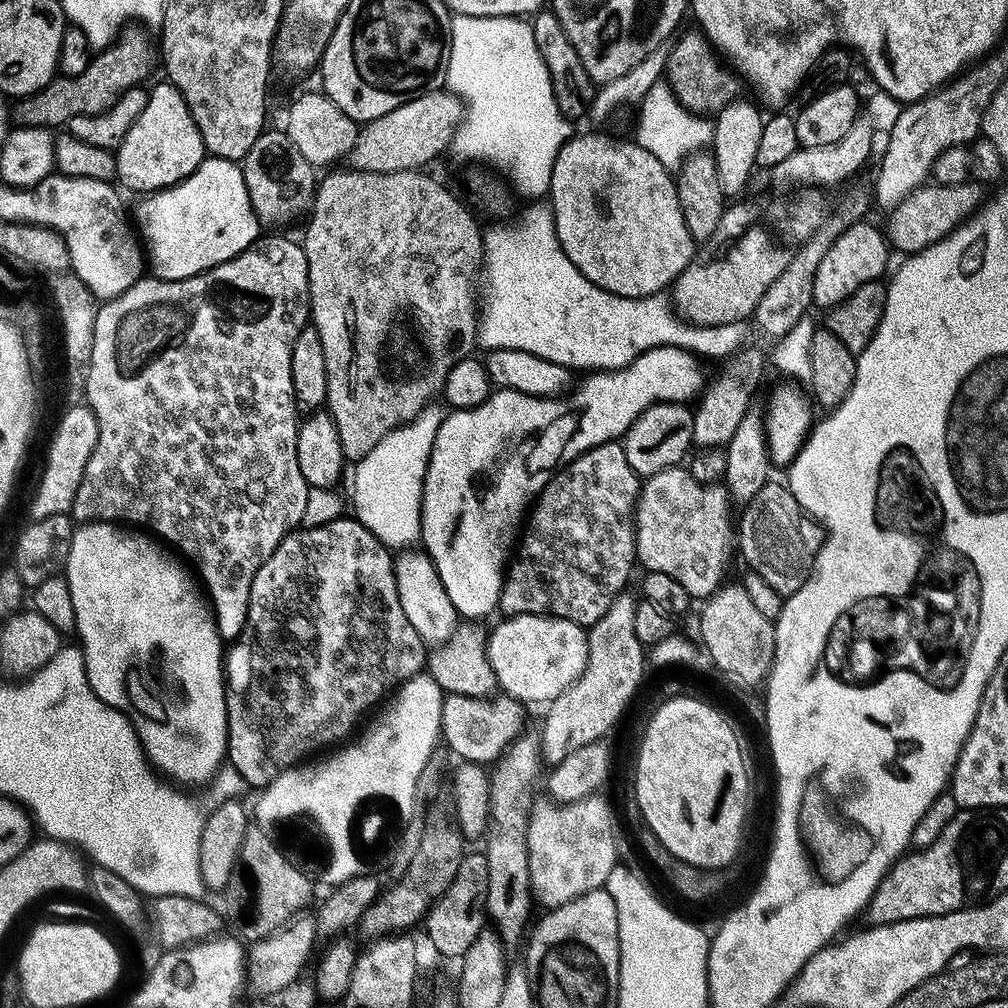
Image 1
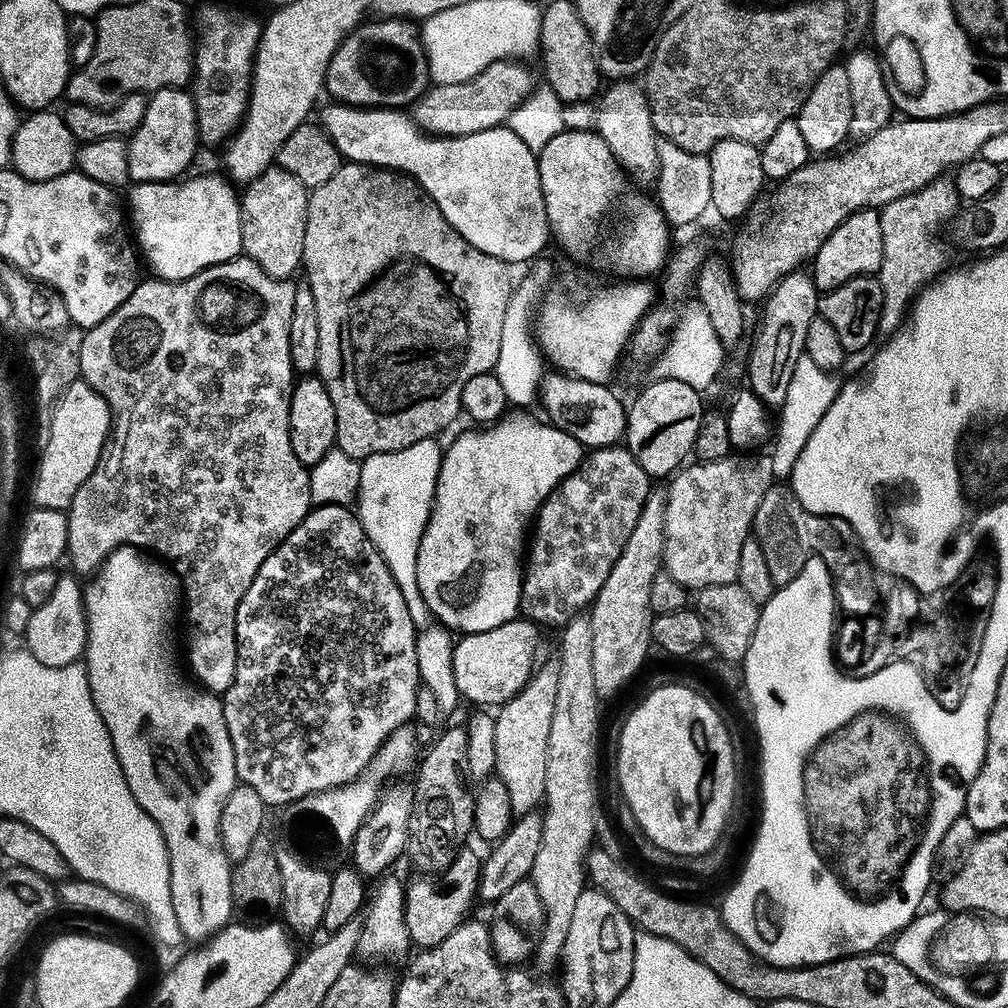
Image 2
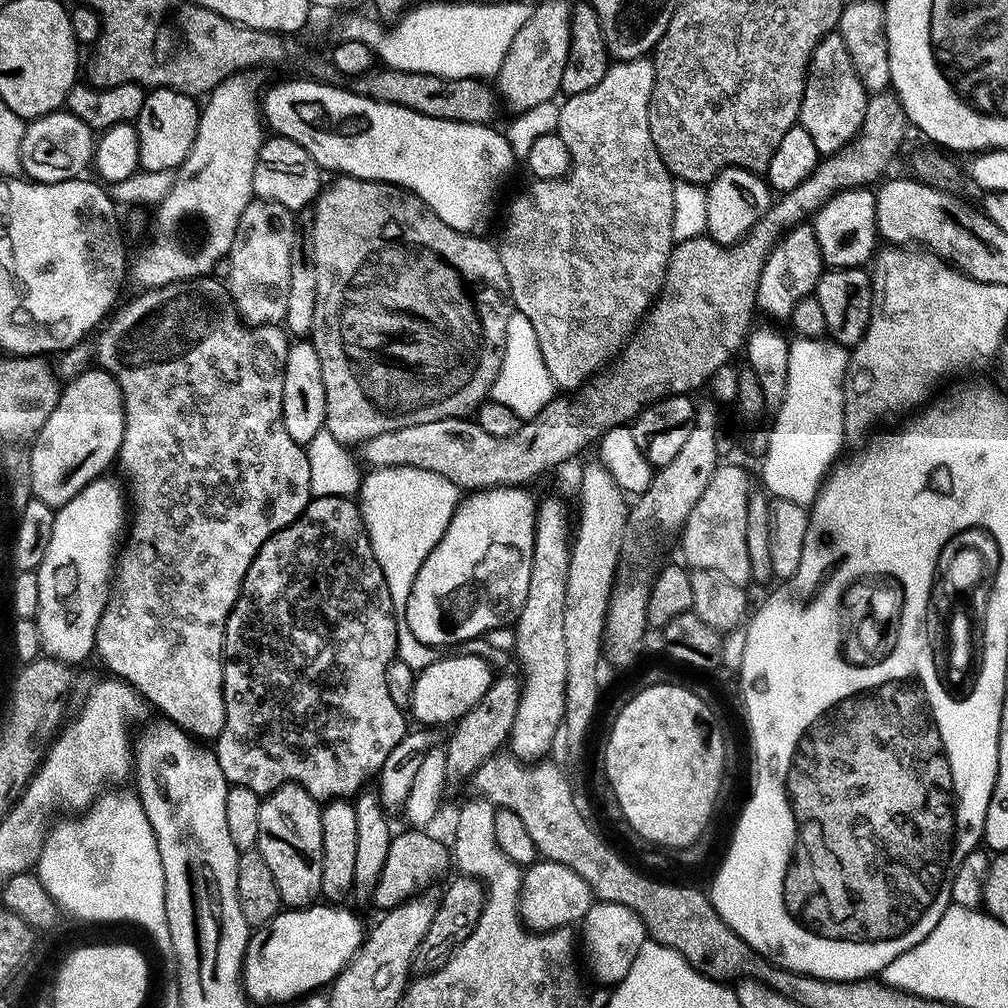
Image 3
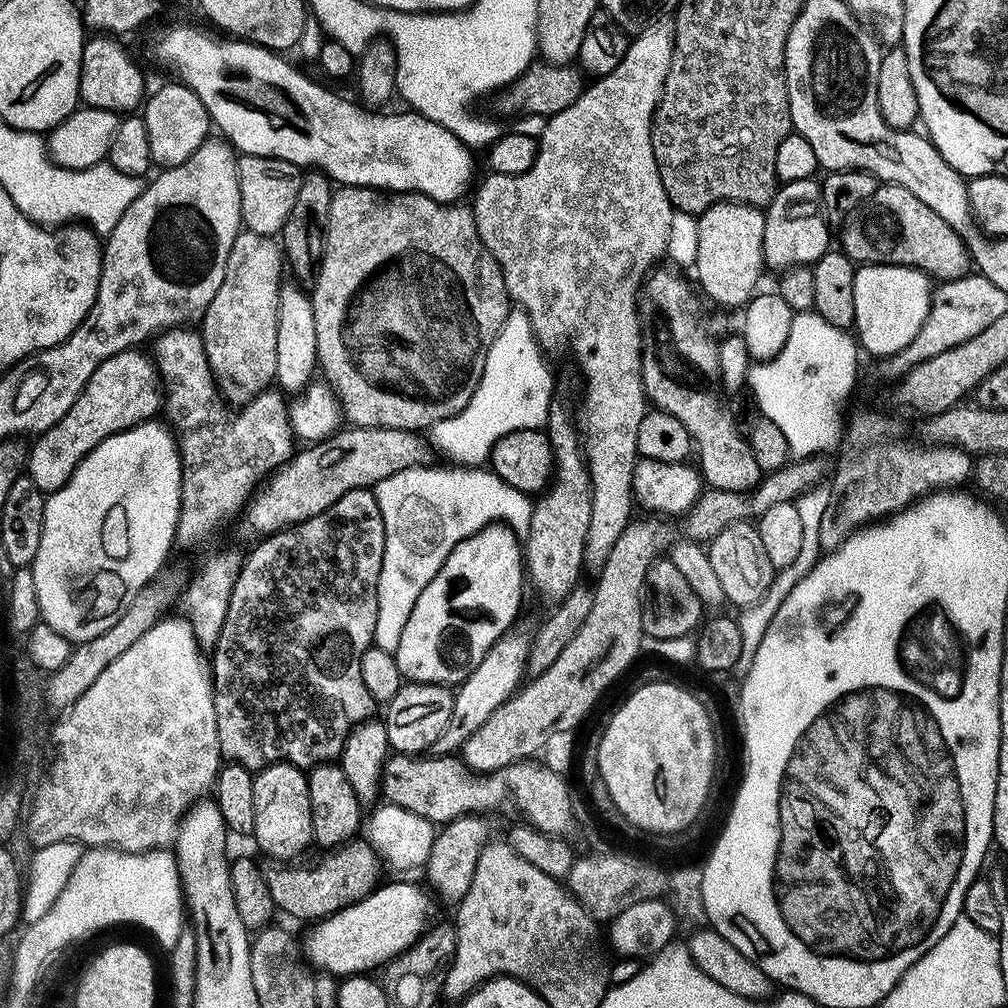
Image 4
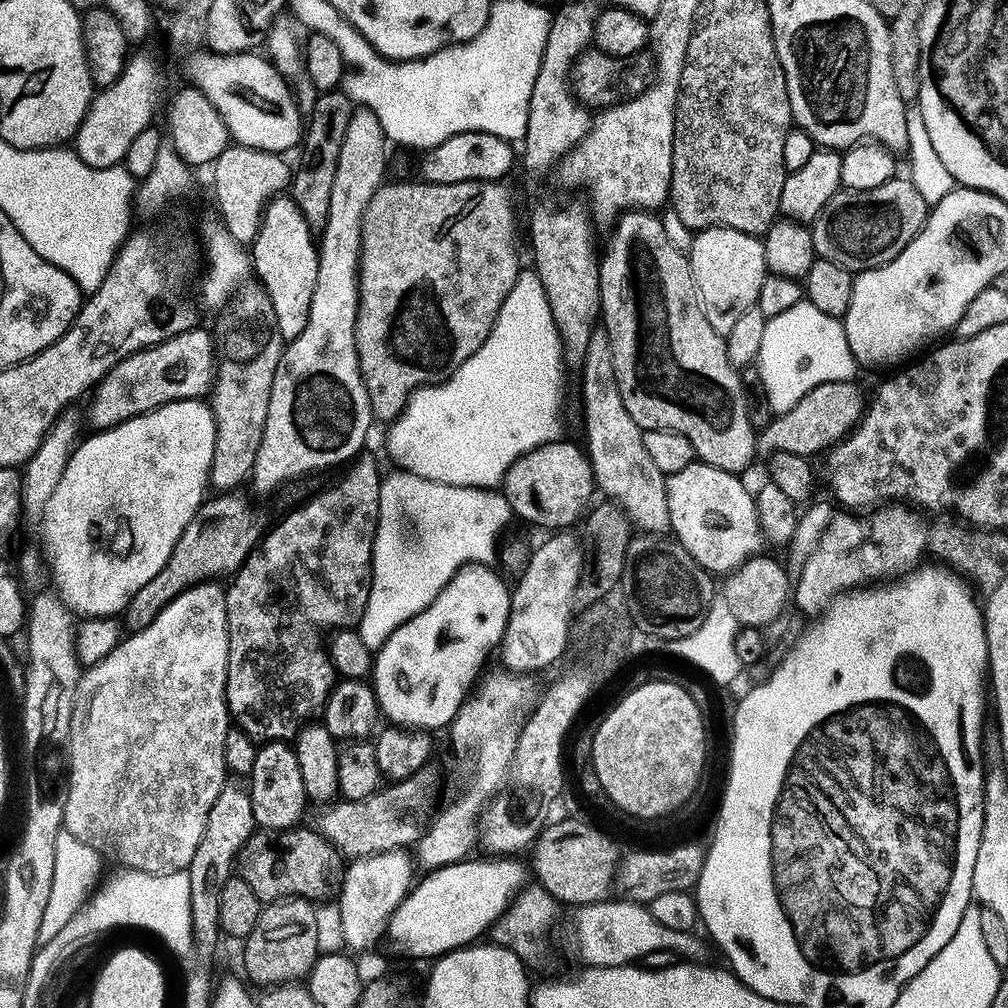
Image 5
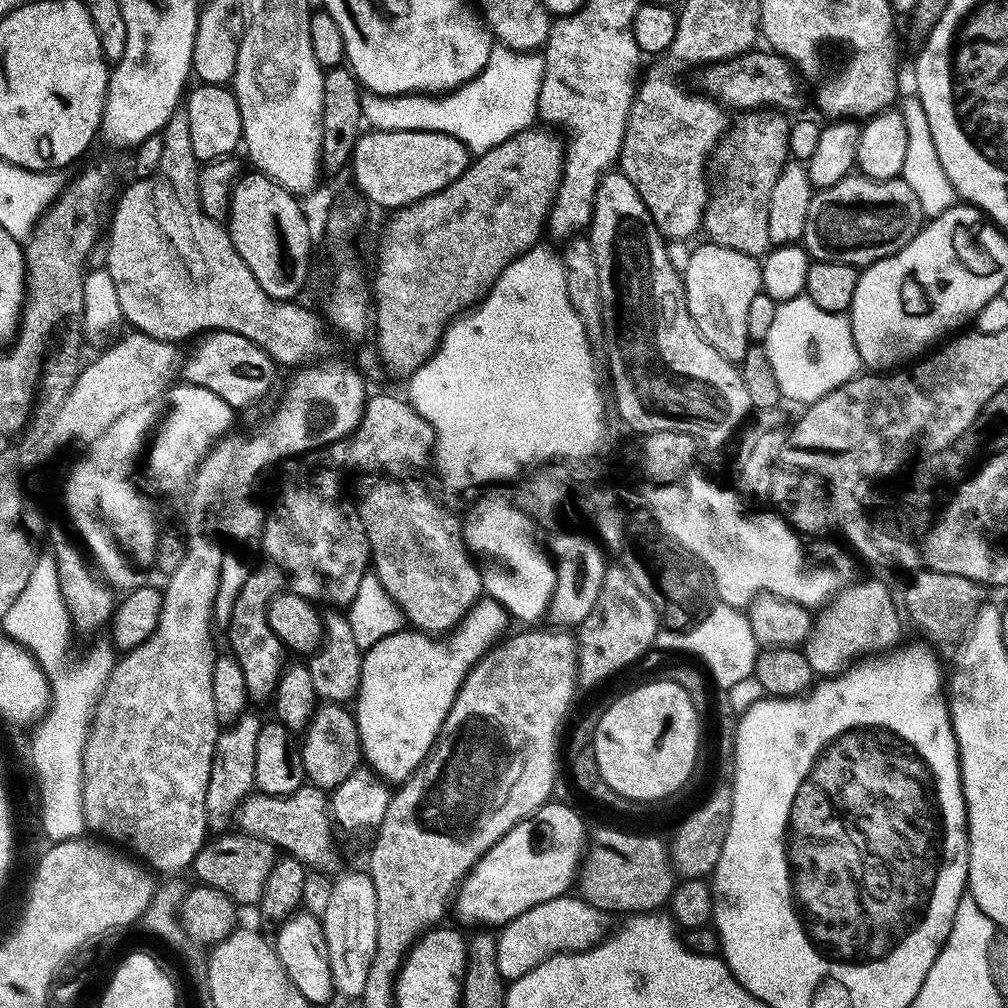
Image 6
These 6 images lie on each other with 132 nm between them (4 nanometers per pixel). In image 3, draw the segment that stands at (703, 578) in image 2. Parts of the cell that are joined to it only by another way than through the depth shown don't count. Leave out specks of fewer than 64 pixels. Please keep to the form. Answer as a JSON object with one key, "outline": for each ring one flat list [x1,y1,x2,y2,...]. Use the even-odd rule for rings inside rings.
{"outline":[[724,462,717,467,710,478,710,486,706,486,702,498,698,498,694,510,690,510,682,529,684,537,680,540,680,548,684,551,683,563,689,569,718,570,718,574,730,578,730,582,747,585,752,575,750,554,746,550,746,510,754,485,748,481,746,469,728,463,732,462]]}

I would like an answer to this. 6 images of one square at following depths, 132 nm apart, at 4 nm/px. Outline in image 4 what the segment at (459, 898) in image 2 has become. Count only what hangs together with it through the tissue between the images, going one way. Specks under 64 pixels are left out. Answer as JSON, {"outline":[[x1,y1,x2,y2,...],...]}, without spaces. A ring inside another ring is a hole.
{"outline":[[353,838,347,844,341,844,339,848,333,848,323,853,321,860,313,864,300,864,295,866,272,866,276,868,263,869,266,878,266,886,270,886,270,898,276,903,277,909,296,920,308,920,307,922,319,922,340,912,346,906,357,904,362,898,366,898,371,892,375,892,381,883,380,868,382,861,372,845,364,838]]}

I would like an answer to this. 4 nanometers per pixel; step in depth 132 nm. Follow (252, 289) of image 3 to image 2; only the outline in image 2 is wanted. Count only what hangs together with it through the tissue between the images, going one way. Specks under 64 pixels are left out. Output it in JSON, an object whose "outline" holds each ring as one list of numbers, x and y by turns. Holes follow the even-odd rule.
{"outline":[[279,166,267,168,253,180,247,181,244,194,239,197,241,218,241,246,243,255,248,256,266,274,279,280,291,277,292,271,301,267,304,258,304,239,306,238,306,214,308,213,309,189,294,174]]}

